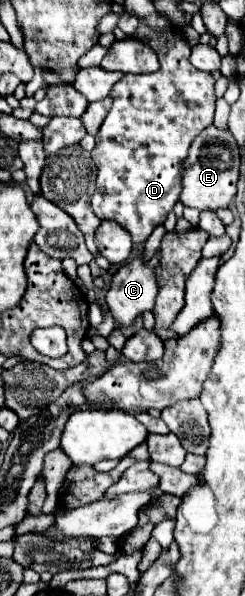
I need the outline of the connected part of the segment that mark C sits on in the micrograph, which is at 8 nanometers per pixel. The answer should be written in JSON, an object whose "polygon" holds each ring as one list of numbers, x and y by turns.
{"polygon":[[158,254,150,262,144,262,140,256,140,258,126,262,124,266,120,266,120,270,112,278,108,292,106,292,106,306,108,306,110,314,114,316,114,328,132,326,136,316,140,316,144,310,154,308,154,298,158,292,158,284,156,284,156,276,154,276,156,266,158,266]]}

